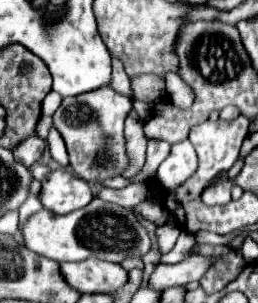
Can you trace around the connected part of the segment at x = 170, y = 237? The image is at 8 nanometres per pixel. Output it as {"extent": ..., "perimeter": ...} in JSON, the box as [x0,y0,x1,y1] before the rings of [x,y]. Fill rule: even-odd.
{"extent":[156,224,180,254],"perimeter":[[[166,224],[166,226],[156,228],[156,238],[158,238],[160,254],[166,254],[166,252],[170,252],[174,248],[178,234],[180,234],[180,228],[176,224]]]}

